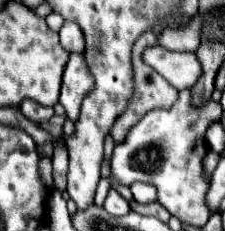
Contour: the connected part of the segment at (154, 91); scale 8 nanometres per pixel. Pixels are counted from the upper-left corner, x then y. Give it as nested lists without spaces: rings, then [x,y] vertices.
[[[145,31],[139,41],[133,43],[133,49],[131,49],[131,63],[133,63],[133,95],[129,99],[129,105],[127,109],[115,119],[113,127],[111,127],[111,137],[115,143],[123,141],[123,137],[127,135],[127,129],[131,129],[131,125],[137,125],[143,115],[155,107],[167,107],[167,105],[173,105],[175,103],[175,97],[177,97],[177,89],[171,87],[163,77],[159,77],[159,73],[155,73],[149,65],[143,65],[143,59],[141,59],[141,53],[145,47],[149,45],[155,45],[157,43],[157,35],[153,31]]]

